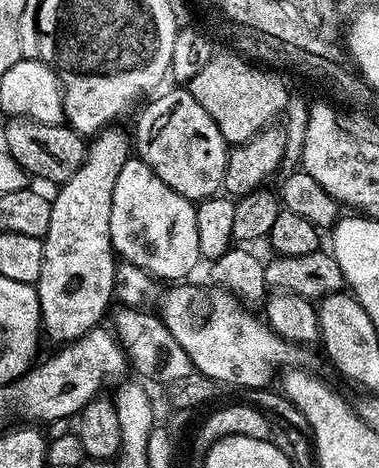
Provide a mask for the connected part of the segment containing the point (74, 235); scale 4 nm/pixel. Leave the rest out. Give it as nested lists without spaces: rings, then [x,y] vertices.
[[[111,126],[103,128],[101,132],[97,133],[89,141],[86,149],[86,157],[80,166],[80,170],[76,170],[76,174],[72,174],[70,180],[64,181],[57,189],[58,193],[53,193],[50,205],[52,206],[52,218],[48,221],[48,234],[41,237],[42,241],[42,265],[40,266],[40,278],[36,285],[38,289],[38,301],[40,302],[40,310],[42,311],[42,322],[40,325],[41,331],[46,332],[52,339],[58,340],[59,345],[69,344],[71,340],[80,339],[85,332],[91,332],[94,328],[99,327],[103,323],[102,315],[111,307],[112,301],[115,299],[114,295],[114,274],[116,271],[116,253],[113,242],[110,240],[110,219],[112,218],[112,190],[116,190],[116,178],[120,175],[120,166],[124,166],[124,162],[131,159],[132,156],[132,140],[122,126]]]

